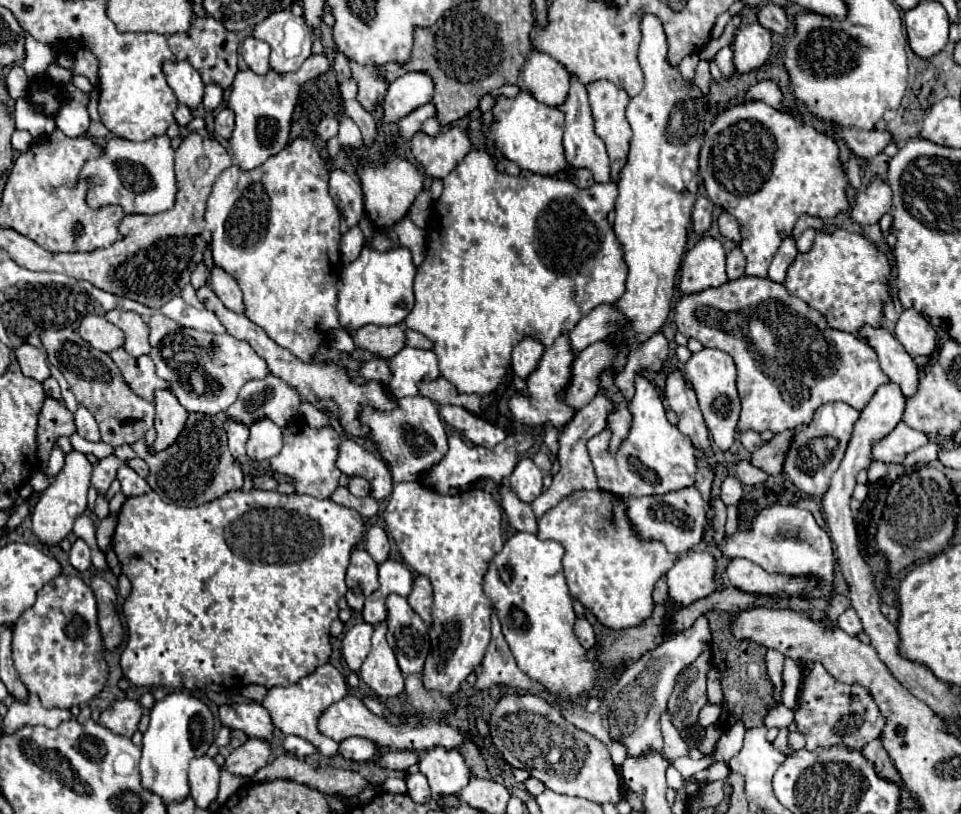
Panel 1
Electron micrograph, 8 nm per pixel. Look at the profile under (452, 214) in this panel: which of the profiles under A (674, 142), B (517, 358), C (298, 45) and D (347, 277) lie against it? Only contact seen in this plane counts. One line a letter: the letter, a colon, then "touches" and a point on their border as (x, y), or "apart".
A: touches (624, 260)
B: touches (520, 340)
C: apart
D: touches (414, 296)

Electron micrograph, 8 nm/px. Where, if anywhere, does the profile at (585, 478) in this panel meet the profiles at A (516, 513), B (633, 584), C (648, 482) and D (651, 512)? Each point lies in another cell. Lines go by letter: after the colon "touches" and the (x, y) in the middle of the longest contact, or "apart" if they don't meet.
A: touches (532, 512)
B: touches (564, 498)
C: touches (590, 457)
D: apart

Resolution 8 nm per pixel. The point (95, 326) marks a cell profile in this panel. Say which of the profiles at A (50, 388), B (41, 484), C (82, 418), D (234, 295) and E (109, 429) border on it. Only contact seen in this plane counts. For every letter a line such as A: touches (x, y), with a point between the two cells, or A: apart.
A: apart
B: apart
C: apart
D: apart
E: touches (91, 344)

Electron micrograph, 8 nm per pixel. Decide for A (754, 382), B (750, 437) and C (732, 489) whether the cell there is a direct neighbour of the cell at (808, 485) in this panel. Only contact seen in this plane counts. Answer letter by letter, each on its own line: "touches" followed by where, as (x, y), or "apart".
A: touches (829, 403)
B: apart
C: apart

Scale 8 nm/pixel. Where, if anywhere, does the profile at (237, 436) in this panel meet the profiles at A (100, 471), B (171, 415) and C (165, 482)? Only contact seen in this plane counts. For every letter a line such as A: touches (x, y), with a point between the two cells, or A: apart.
A: apart
B: apart
C: touches (227, 441)

